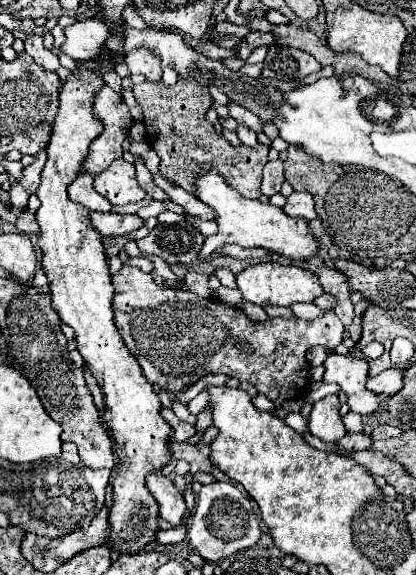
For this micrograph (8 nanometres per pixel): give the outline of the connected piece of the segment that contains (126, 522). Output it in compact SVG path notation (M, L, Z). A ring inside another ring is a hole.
M79 64L79 68L71 72L67 82L59 90L59 112L57 112L55 124L51 128L51 140L45 148L47 162L45 162L45 168L41 172L41 184L37 188L37 198L41 200L41 208L35 212L35 218L37 218L37 224L41 228L39 230L39 248L43 252L41 266L49 278L53 308L57 310L61 320L73 328L75 340L77 340L77 350L85 358L85 364L91 368L95 380L99 382L99 386L103 390L103 396L105 396L103 420L105 420L105 426L115 440L115 454L117 454L119 462L117 462L117 472L115 472L115 480L113 480L113 506L109 508L109 542L107 542L107 546L111 548L111 552L117 552L117 554L137 554L149 542L153 542L155 534L159 532L159 506L157 506L157 500L153 498L153 494L149 494L149 490L145 486L145 476L153 474L153 470L161 472L167 466L167 462L171 460L169 446L171 446L171 432L173 430L159 414L161 412L159 396L155 394L153 386L145 380L139 362L131 356L119 330L115 328L113 308L111 308L113 284L111 284L109 266L107 266L107 258L103 252L101 236L97 234L97 230L93 230L93 226L89 222L89 210L85 210L81 204L71 202L67 196L67 186L81 172L81 162L87 156L89 144L103 130L103 124L95 118L93 108L91 108L99 86L103 86L101 76L89 72L85 68L85 64Z

